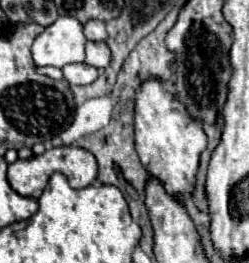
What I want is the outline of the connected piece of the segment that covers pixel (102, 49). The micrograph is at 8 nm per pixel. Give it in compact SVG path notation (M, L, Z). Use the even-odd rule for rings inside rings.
M87 42L85 46L85 64L93 68L107 68L111 60L111 52L105 42Z

